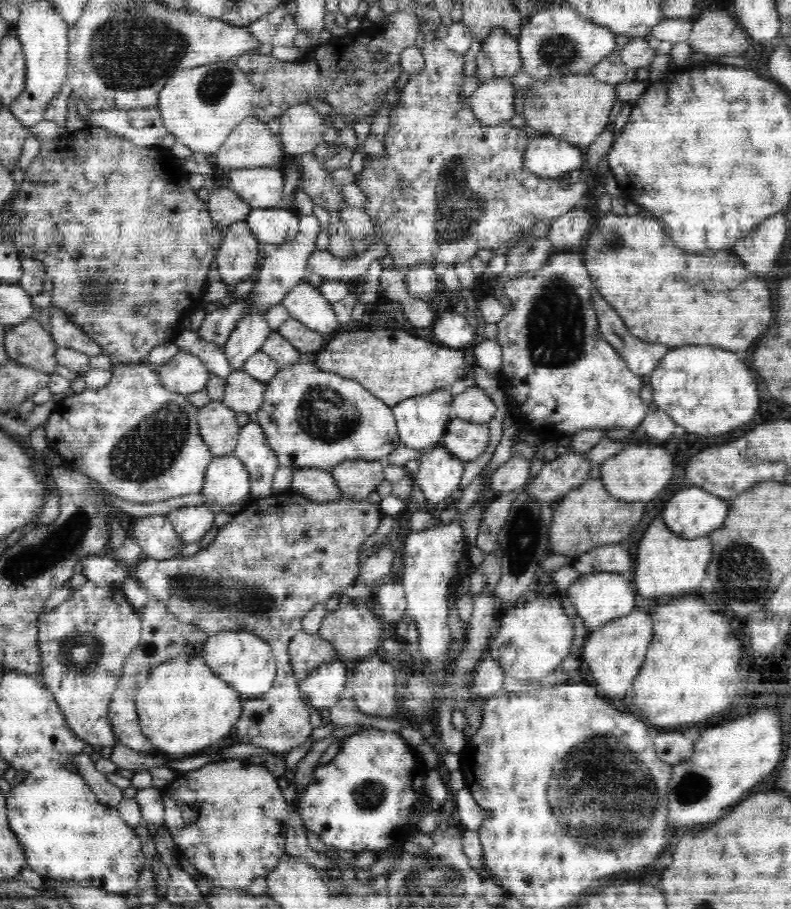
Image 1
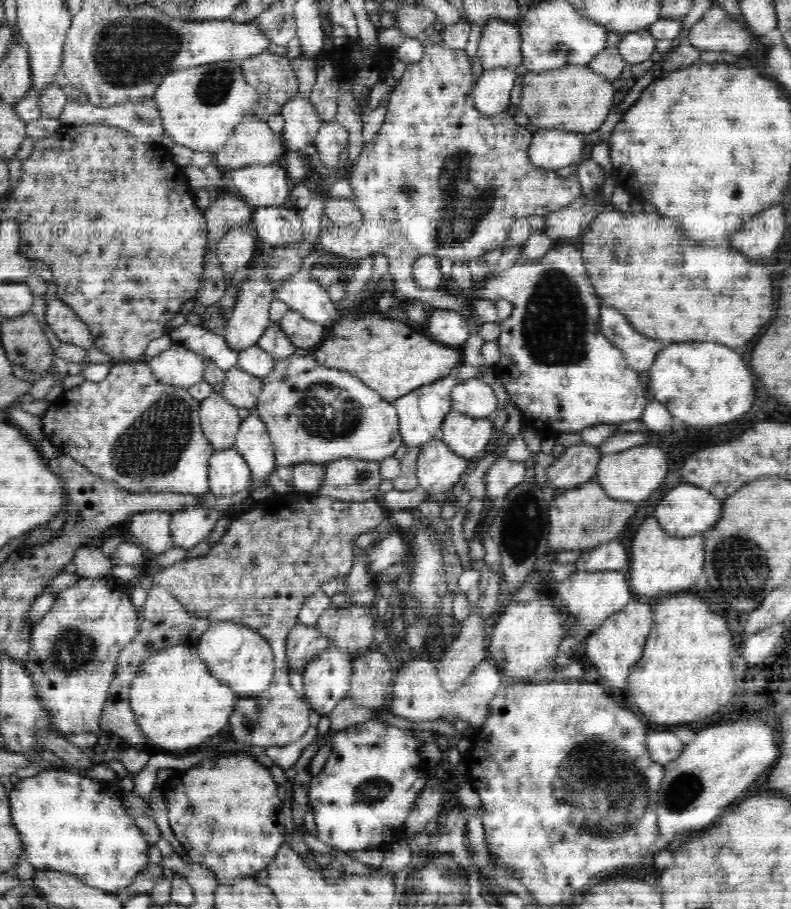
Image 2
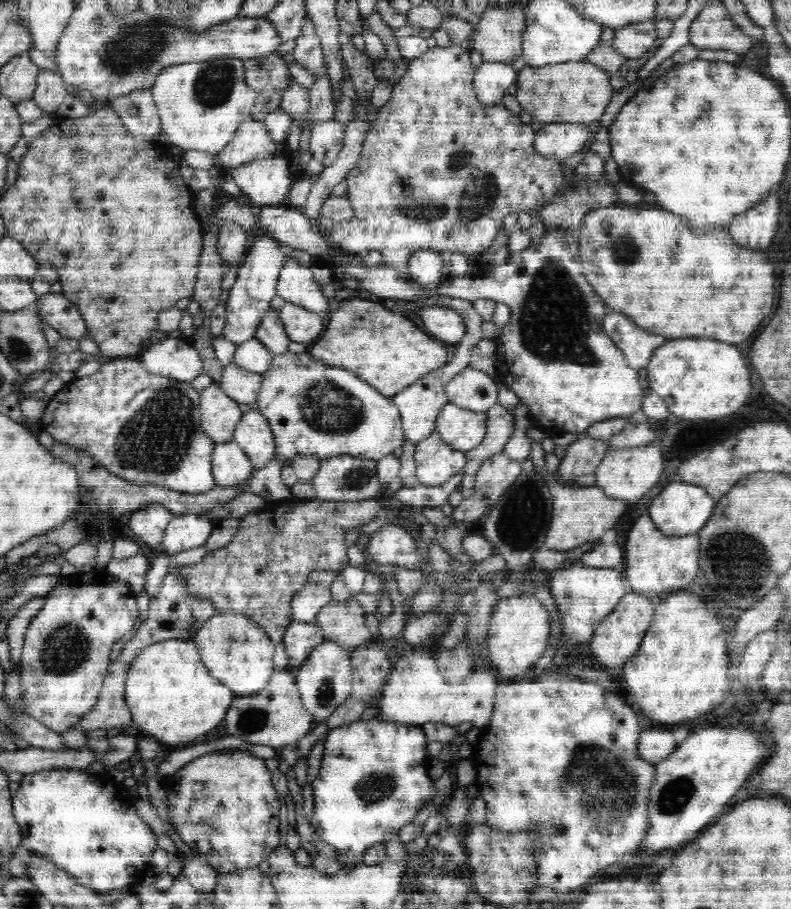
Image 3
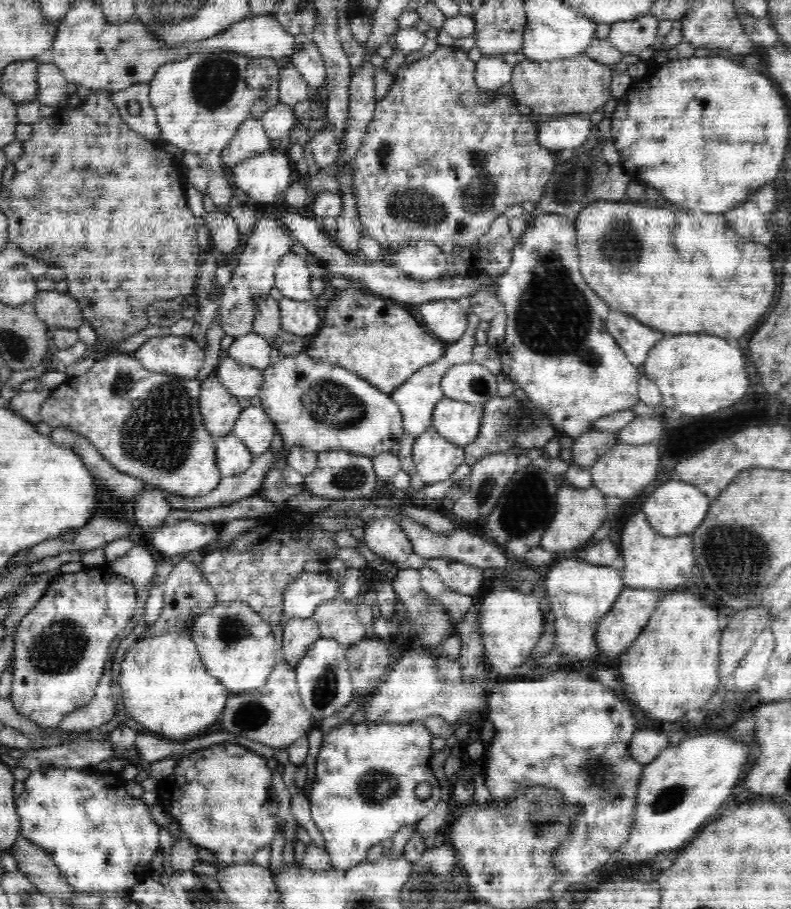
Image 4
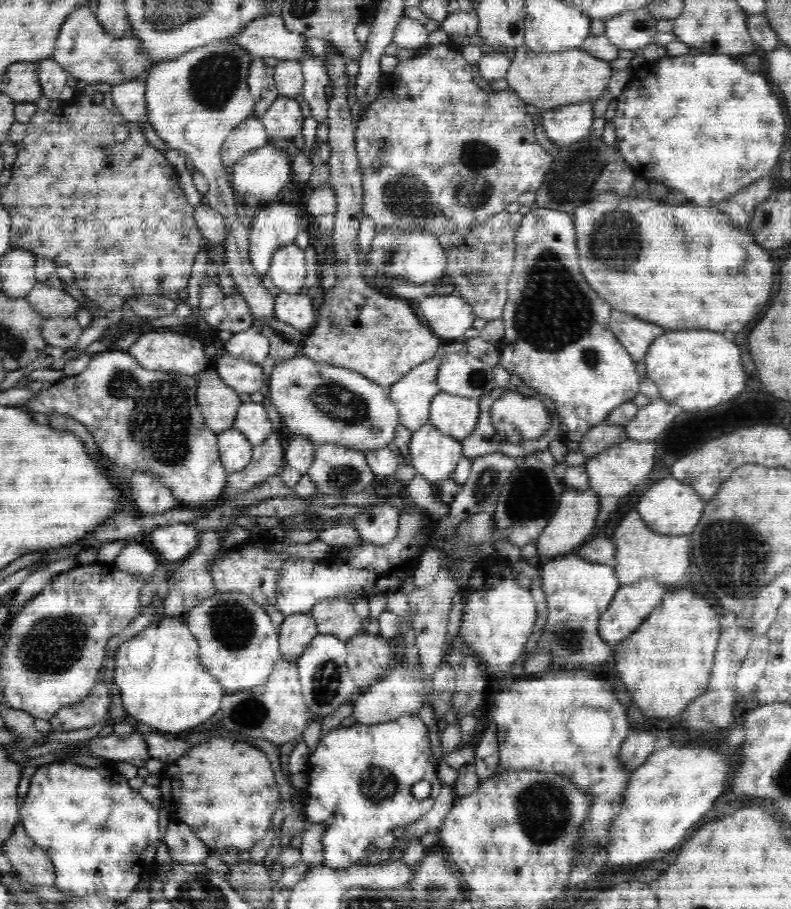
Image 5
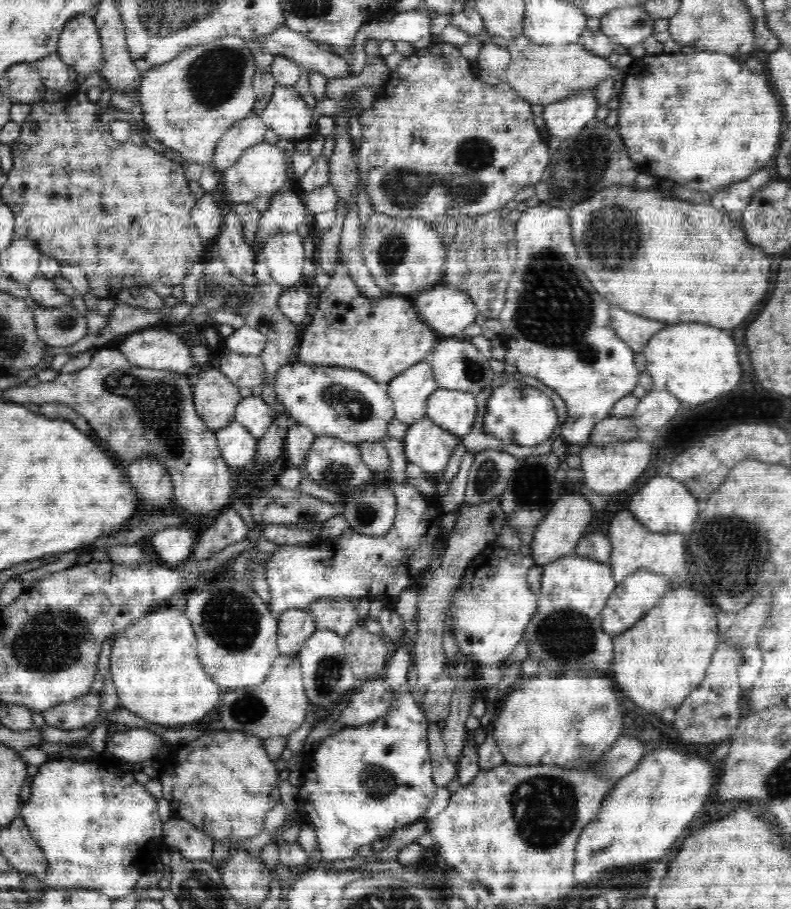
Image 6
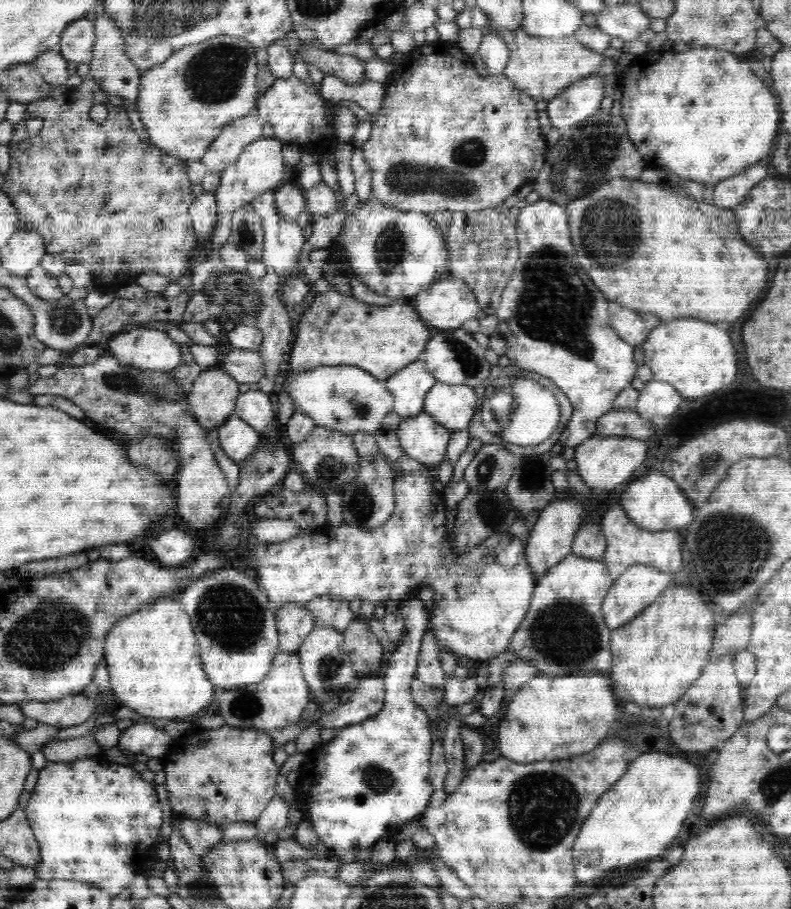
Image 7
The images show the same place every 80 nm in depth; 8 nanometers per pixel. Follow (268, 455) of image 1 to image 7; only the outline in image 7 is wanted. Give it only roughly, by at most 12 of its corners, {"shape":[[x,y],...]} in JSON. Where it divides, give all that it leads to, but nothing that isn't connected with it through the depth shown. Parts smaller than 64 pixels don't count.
{"shape":[[239,394],[235,415],[262,436],[276,422],[274,398]]}

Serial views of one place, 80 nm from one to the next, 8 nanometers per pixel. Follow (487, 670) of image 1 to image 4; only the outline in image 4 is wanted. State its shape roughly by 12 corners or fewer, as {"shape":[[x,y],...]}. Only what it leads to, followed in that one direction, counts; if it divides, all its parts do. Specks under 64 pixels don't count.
{"shape":[[402,655],[366,722],[487,718],[483,684],[447,684],[434,656]]}

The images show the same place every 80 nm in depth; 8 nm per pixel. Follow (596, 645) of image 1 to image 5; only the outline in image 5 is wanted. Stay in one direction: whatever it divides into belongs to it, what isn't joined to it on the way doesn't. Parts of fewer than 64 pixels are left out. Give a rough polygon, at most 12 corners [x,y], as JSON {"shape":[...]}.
{"shape":[[621,585],[600,617],[615,648],[659,605],[664,585]]}

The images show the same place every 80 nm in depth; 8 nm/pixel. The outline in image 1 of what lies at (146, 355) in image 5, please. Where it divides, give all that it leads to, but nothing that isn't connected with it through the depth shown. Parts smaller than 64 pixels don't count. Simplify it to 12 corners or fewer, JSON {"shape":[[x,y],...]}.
{"shape":[[181,350],[155,368],[166,388],[188,398],[205,390],[209,370]]}

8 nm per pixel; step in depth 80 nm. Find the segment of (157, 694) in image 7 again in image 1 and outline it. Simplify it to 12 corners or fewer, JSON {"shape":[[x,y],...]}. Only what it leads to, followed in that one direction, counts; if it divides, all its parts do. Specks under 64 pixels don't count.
{"shape":[[200,656],[140,682],[141,731],[170,761],[226,738],[243,697]]}

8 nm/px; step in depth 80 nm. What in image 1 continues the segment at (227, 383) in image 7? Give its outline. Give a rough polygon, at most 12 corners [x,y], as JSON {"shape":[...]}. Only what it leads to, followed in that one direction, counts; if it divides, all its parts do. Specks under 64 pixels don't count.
{"shape":[[224,402],[199,410],[200,437],[213,457],[233,454],[241,427]]}

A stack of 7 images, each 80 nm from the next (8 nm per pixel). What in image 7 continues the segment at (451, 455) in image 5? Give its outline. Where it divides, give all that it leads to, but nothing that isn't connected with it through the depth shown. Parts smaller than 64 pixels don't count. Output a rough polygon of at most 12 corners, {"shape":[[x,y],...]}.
{"shape":[[425,411],[404,418],[396,434],[421,465],[446,459],[451,432]]}

